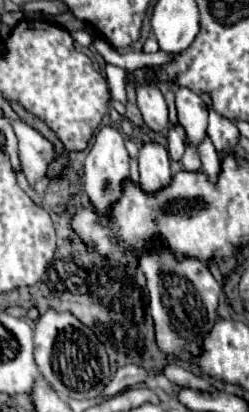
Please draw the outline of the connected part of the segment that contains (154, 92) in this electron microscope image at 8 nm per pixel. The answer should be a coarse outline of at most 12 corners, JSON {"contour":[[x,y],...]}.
{"contour":[[155,84],[137,86],[137,106],[151,130],[169,124],[167,104]]}

